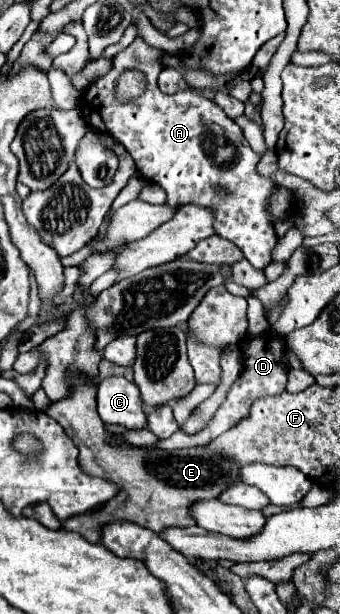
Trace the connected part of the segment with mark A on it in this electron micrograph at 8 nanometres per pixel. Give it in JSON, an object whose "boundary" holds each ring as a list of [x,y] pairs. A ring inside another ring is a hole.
{"boundary":[[[136,36],[128,48],[114,56],[110,72],[84,90],[80,98],[82,116],[88,126],[110,134],[130,152],[138,172],[166,190],[168,206],[190,202],[210,206],[216,214],[216,234],[234,242],[254,268],[264,270],[270,264],[272,250],[278,242],[266,212],[266,200],[274,190],[274,184],[256,174],[260,156],[246,144],[240,126],[230,120],[210,98],[206,98],[202,90],[184,88],[176,94],[160,92],[156,78],[164,70],[162,56],[164,50],[158,50],[146,44],[142,36]],[[124,68],[142,70],[148,86],[146,92],[134,102],[118,104],[118,108],[114,108],[110,94],[114,90],[116,76]]]}

